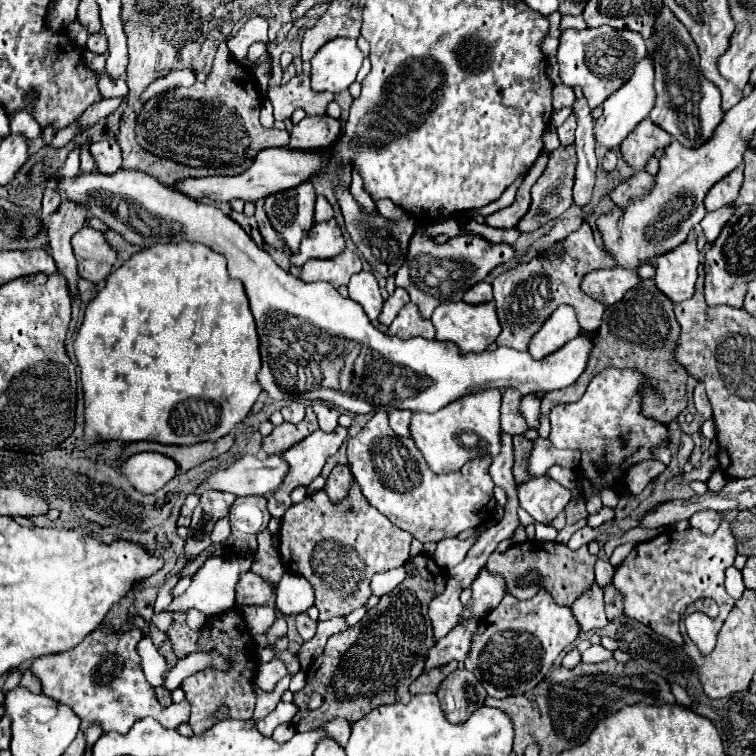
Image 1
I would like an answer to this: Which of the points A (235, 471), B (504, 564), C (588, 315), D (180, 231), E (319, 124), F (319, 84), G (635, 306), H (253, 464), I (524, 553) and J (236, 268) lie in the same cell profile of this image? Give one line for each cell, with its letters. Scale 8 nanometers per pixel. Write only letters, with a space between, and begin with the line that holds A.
A H
B I
C
D J
E
F
G

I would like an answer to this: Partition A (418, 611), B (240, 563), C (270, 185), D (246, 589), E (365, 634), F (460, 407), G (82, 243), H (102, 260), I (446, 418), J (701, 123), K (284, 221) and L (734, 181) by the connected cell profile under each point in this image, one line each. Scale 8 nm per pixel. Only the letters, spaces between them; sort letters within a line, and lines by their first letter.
A E
B
C
D
F I
G H
J
K
L

